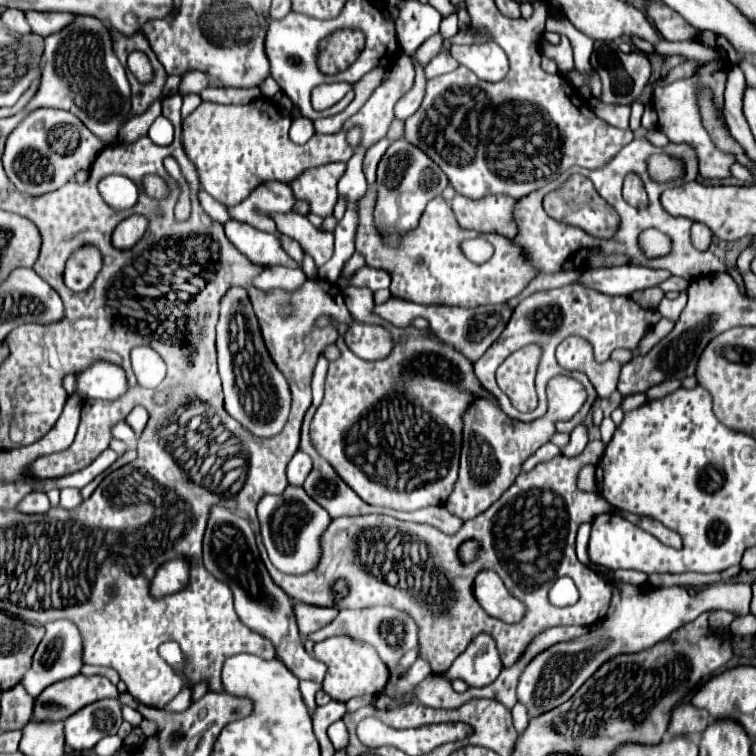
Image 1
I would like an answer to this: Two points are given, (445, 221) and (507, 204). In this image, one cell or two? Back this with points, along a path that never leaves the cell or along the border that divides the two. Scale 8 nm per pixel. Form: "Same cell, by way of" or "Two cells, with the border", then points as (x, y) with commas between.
Two cells, with the border (450, 203), (456, 221), (461, 228), (480, 233), (500, 234), (505, 236), (505, 238), (512, 239)

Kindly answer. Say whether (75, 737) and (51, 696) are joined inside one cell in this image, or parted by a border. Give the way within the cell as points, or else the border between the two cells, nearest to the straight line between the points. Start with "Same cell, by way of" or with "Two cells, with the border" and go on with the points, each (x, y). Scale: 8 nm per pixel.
Two cells, with the border (64, 722), (79, 710), (84, 709), (85, 706), (97, 702), (97, 700), (109, 698), (120, 700)

